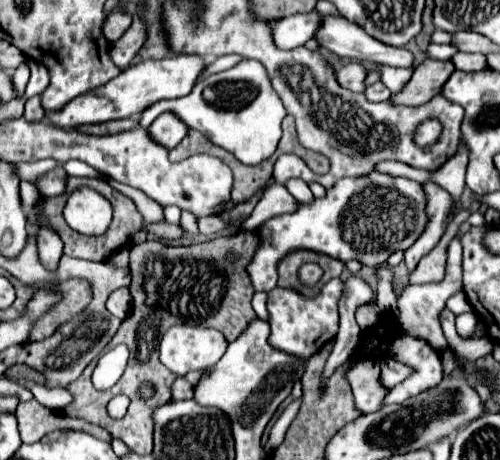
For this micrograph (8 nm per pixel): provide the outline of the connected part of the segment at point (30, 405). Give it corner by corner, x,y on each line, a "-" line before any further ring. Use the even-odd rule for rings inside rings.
35,399
20,402
20,408
22,410
16,412
16,420
20,424
18,430
24,444
34,444
42,440
46,434
50,434
52,430
86,430
86,434
90,432
100,440
110,440
110,434
104,428
88,424
78,418
62,416
60,412
44,408

